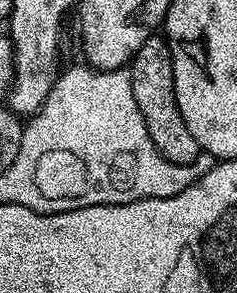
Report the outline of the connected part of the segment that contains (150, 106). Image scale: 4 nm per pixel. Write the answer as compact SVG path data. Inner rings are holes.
M155 34L139 46L133 55L131 67L131 86L135 90L135 102L139 106L139 114L143 114L143 122L147 122L147 134L151 134L151 142L167 158L167 162L190 164L201 153L201 147L195 142L191 130L187 130L187 122L183 122L183 114L179 114L179 102L175 102L175 70L169 42L164 35Z

